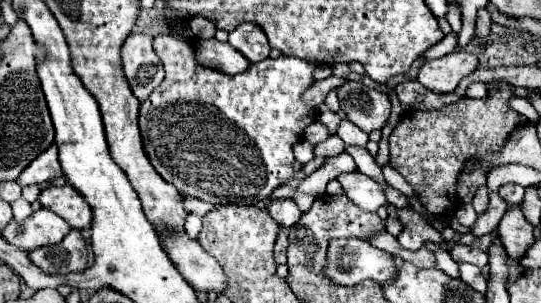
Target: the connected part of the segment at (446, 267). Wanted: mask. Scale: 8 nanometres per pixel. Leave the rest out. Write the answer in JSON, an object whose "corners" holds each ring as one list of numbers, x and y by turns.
{"corners":[[424,244,424,248,428,248,434,256,436,256,436,266,440,268,440,270,444,270,446,274,452,274,454,278,458,278,460,274,458,274,458,266,456,266,456,262,450,258,450,254,446,252,446,250,440,250,440,248,430,248,428,244]]}

